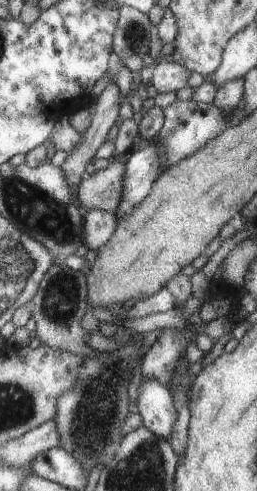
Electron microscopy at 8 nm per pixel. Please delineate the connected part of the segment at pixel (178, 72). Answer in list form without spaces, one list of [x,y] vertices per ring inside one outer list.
[[[169,59],[157,62],[154,74],[152,74],[150,88],[154,94],[164,94],[164,92],[172,92],[172,90],[176,92],[188,84],[188,79],[192,73],[184,65]]]

